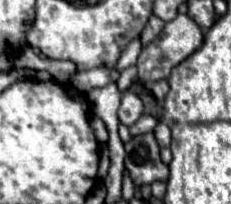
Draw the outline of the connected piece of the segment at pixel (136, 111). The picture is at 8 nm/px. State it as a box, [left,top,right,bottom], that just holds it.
[119,91,143,125]

